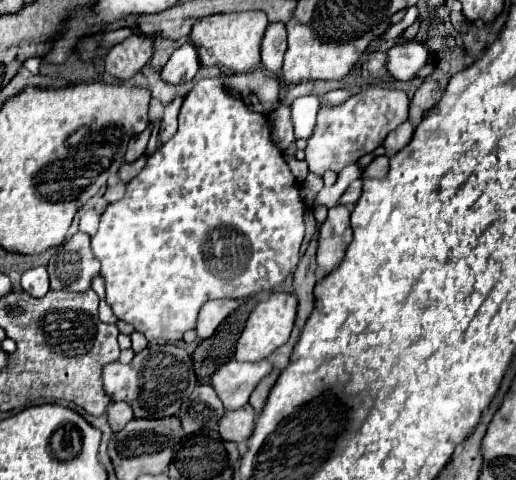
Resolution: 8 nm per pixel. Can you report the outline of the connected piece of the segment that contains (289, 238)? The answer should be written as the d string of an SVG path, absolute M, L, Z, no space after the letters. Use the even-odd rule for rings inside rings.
M199 79L181 105L179 129L177 129L175 137L171 141L163 143L153 155L147 157L143 171L127 185L125 197L107 207L107 211L101 217L99 233L91 239L93 253L101 261L101 275L105 277L105 285L107 285L105 301L109 303L109 307L113 309L117 319L131 323L135 327L135 331L143 333L149 341L153 341L153 339L179 341L185 331L195 329L197 313L207 301L211 301L211 299L245 299L259 291L273 289L275 285L283 283L289 273L295 271L295 267L299 263L299 247L301 247L301 241L305 235L303 211L305 211L305 205L301 199L301 189L299 189L295 177L291 175L281 151L277 149L277 145L271 139L271 129L269 129L267 117L261 113L249 111L249 107L239 97L233 97L229 91L223 89L221 79ZM233 257L237 257L237 267L231 261ZM223 261L231 261L229 271L219 271L221 269L219 263L223 263Z

